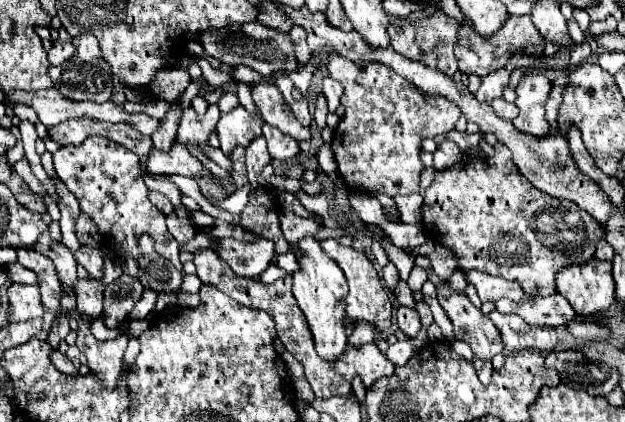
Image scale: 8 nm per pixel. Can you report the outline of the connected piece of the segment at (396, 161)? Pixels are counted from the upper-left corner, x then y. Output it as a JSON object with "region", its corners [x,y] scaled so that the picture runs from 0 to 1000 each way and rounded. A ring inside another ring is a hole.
{"region":[[[531,130],[525,178],[547,197],[550,277],[534,306],[531,358],[554,443],[582,462],[650,462],[672,453],[675,334],[726,306],[736,258],[714,235],[691,235],[616,154],[592,149],[581,166],[566,145]]]}

